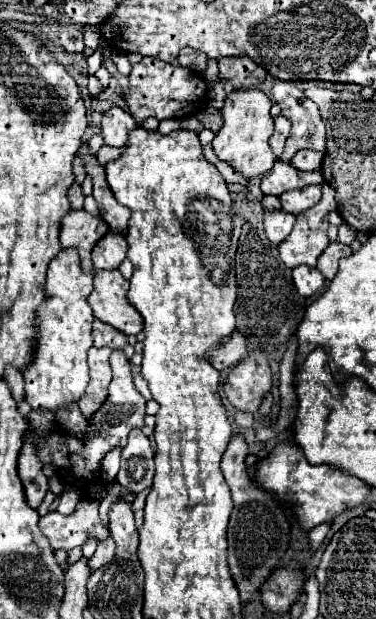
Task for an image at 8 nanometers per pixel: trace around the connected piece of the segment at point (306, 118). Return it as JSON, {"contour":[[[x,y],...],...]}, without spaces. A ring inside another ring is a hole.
{"contour":[[[279,81],[271,89],[273,101],[281,107],[281,115],[291,121],[291,131],[285,141],[285,151],[281,161],[291,161],[291,157],[301,149],[325,151],[325,125],[319,117],[319,109],[295,83]]]}

